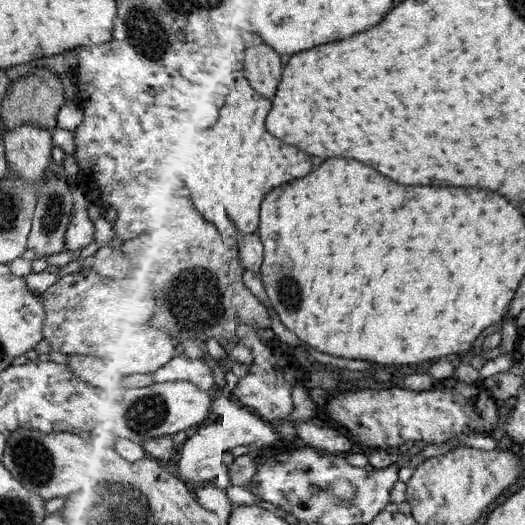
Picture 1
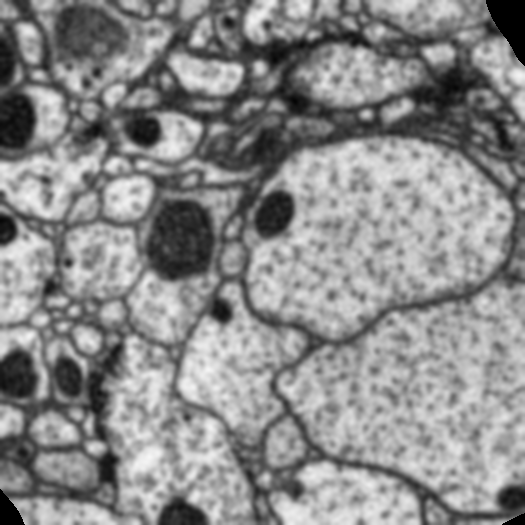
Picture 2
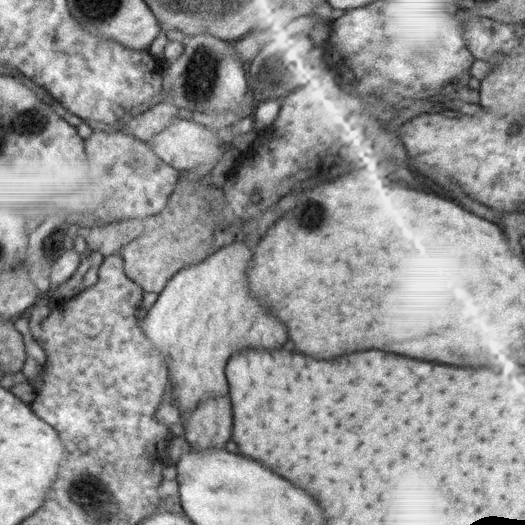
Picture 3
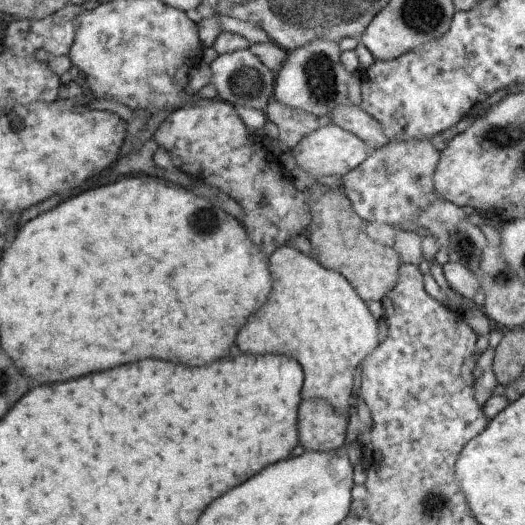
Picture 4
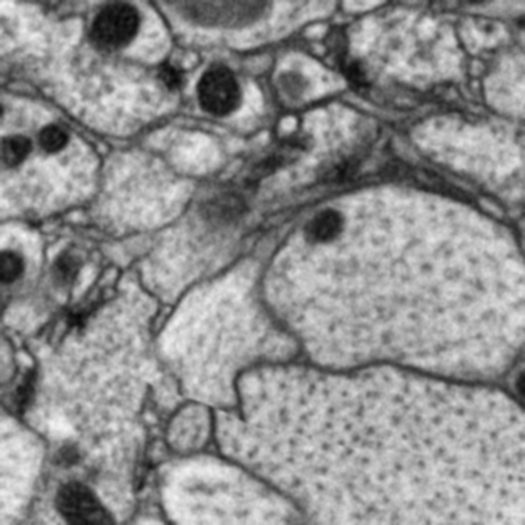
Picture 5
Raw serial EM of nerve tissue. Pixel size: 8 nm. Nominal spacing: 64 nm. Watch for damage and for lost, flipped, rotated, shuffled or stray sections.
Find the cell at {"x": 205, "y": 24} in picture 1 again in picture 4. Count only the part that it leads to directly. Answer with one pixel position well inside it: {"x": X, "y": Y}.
{"x": 423, "y": 415}

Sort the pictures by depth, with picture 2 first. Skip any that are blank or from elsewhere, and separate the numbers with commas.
2, 1, 5, 3, 4

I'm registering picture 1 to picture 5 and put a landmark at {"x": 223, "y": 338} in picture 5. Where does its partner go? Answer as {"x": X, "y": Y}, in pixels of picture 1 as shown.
{"x": 246, "y": 157}

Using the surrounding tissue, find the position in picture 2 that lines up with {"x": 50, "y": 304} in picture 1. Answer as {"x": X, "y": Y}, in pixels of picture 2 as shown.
{"x": 68, "y": 274}

